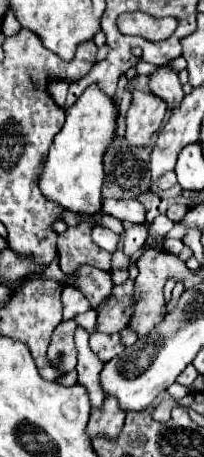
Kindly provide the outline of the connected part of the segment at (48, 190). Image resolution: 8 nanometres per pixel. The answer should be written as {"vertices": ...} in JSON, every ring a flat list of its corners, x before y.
{"vertices":[[97,86,87,88,83,96,67,110,67,122,55,136,39,178,39,190,43,196,47,196,47,200,75,214,93,216,101,212,103,154,117,128,115,110,115,102]]}

